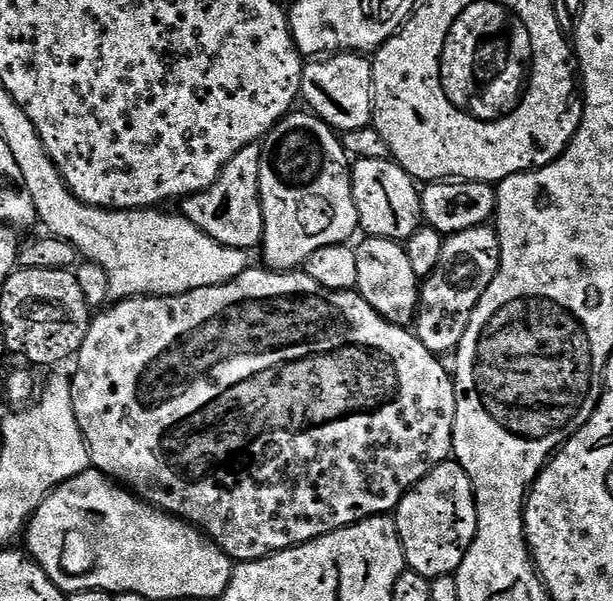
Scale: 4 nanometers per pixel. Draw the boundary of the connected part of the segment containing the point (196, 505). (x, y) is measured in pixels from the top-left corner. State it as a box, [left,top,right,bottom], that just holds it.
[72,266,456,562]

